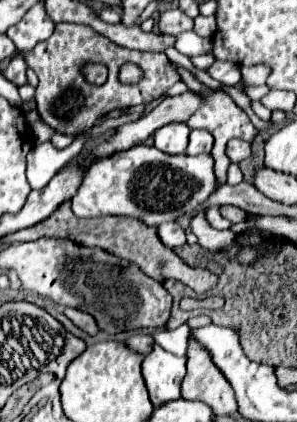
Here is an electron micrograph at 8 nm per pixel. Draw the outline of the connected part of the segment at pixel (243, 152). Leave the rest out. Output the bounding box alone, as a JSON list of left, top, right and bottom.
[226,139,250,163]

